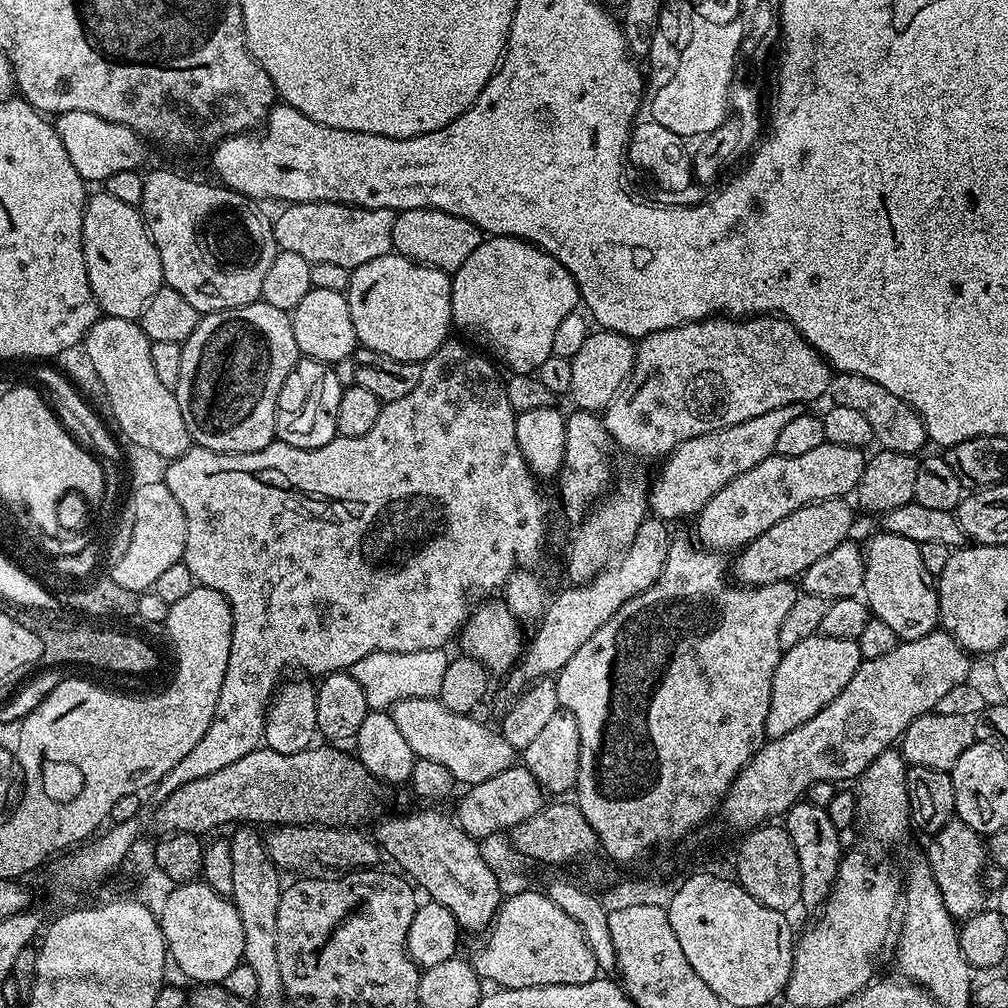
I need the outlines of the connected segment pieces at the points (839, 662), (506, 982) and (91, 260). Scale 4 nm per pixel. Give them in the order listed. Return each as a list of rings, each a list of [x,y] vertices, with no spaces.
[[[819,634],[802,638],[794,646],[783,649],[770,686],[770,706],[764,723],[764,735],[775,738],[798,730],[802,722],[810,722],[854,678],[861,662],[860,645],[846,638],[830,638]]]
[[[529,890],[507,897],[484,938],[470,955],[470,963],[481,981],[492,983],[489,985],[502,988],[578,986],[597,979],[594,954],[582,926],[543,891]]]
[[[97,190],[96,193],[87,197],[84,206],[84,221],[82,222],[82,246],[84,247],[84,257],[86,258],[86,278],[90,278],[90,290],[96,299],[96,307],[105,316],[113,316],[114,318],[126,318],[127,320],[139,321],[142,310],[146,310],[146,302],[150,302],[150,298],[154,298],[154,294],[158,294],[160,288],[165,287],[164,275],[162,274],[162,258],[158,254],[158,250],[154,246],[154,242],[148,236],[148,230],[144,226],[144,218],[133,205],[126,202],[118,202],[118,198],[111,196],[109,192]]]

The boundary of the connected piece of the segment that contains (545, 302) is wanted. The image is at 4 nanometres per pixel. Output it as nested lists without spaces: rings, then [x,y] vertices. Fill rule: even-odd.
[[[488,236],[481,239],[478,250],[451,273],[452,323],[458,329],[484,340],[489,353],[496,352],[495,359],[505,364],[509,373],[539,373],[542,362],[553,356],[554,334],[566,314],[577,311],[581,303],[580,291],[566,266],[536,245],[516,236]]]

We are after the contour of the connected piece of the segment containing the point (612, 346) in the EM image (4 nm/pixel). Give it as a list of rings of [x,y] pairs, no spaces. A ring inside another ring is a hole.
[[[589,331],[586,342],[582,342],[578,354],[571,358],[571,381],[567,399],[573,400],[581,412],[599,413],[607,408],[608,403],[620,393],[620,387],[628,381],[635,357],[636,344],[629,337],[620,332]]]

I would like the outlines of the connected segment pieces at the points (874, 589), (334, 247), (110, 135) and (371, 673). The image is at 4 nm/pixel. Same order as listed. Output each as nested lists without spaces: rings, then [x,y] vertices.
[[[877,531],[877,536],[869,542],[868,548],[863,549],[864,553],[864,587],[862,599],[868,605],[869,613],[875,619],[886,622],[890,630],[894,630],[897,641],[913,640],[922,638],[926,634],[937,631],[940,624],[940,599],[936,593],[937,581],[933,574],[926,570],[922,562],[920,545],[915,544],[910,538],[890,534],[889,532]]]
[[[311,200],[289,204],[281,209],[274,216],[272,226],[276,247],[281,252],[306,258],[308,264],[330,263],[351,270],[366,262],[374,262],[374,258],[382,258],[393,251],[392,239],[397,213],[389,208],[356,208],[338,200]]]
[[[61,112],[54,123],[56,133],[62,138],[62,146],[66,146],[66,154],[70,154],[70,162],[74,162],[74,170],[78,170],[86,182],[103,182],[110,178],[110,174],[118,174],[122,170],[134,172],[143,169],[149,145],[134,130],[89,112]]]
[[[444,648],[417,652],[375,652],[354,662],[351,674],[362,686],[369,709],[388,710],[406,698],[436,698],[442,690],[442,677],[450,659]]]

